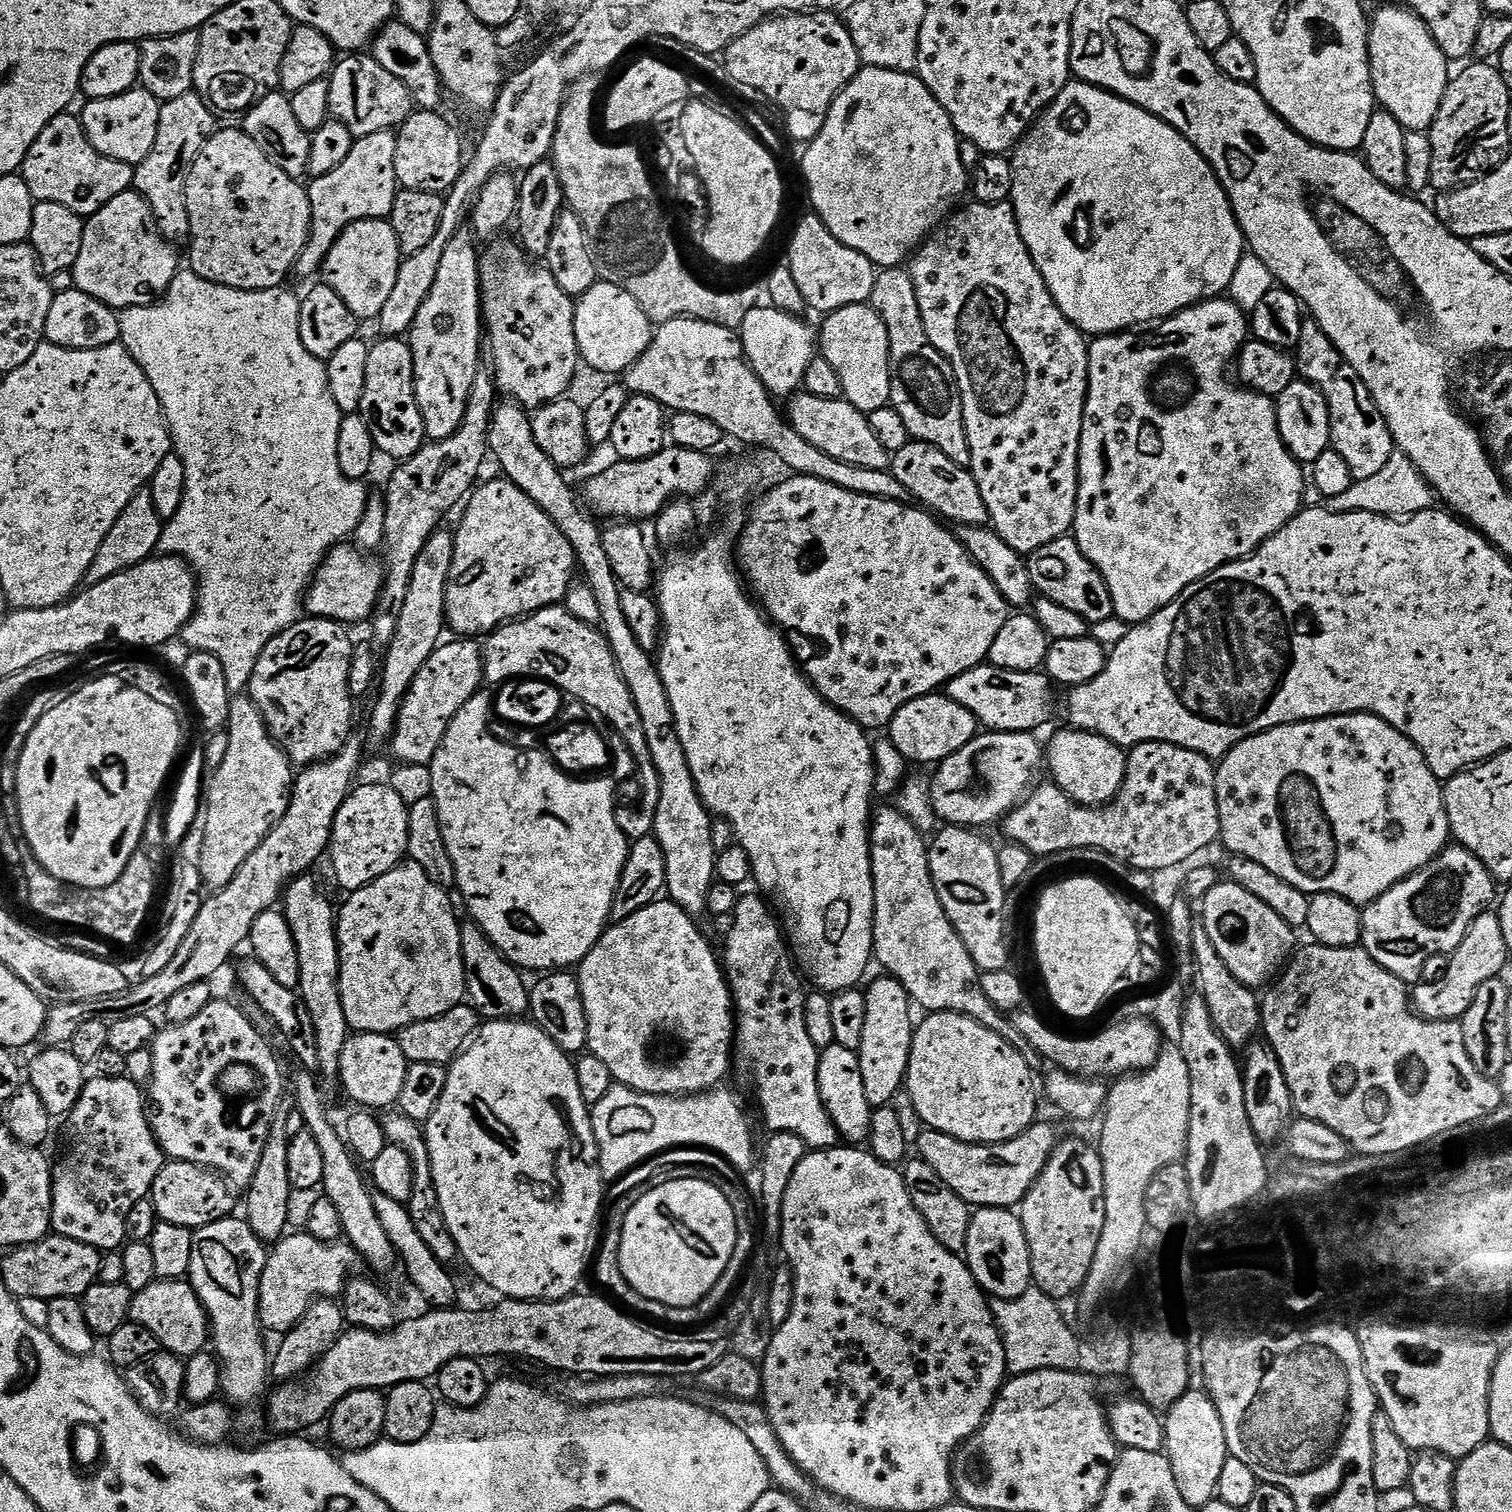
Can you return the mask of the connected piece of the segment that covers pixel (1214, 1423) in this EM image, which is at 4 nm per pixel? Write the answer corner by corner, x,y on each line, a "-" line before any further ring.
1199,1391
1185,1392
1172,1408
1167,1409
1164,1420
1164,1447
1174,1470
1174,1482
1178,1482
1178,1491
1193,1510
1217,1499
1218,1478
1230,1455
1226,1446
1226,1430
1222,1430
1222,1418
1216,1404
1208,1397
1207,1391

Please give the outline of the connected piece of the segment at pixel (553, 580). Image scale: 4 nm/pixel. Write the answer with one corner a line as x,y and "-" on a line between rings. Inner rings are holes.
507,478
499,479
485,479
467,497
468,509
460,525
454,528
454,566
450,566
444,615
447,627
451,631
453,628
456,631
453,633
460,638
480,638
495,632
502,624
559,605
574,583
572,575
578,572
576,555
562,530
558,530
556,523
519,486

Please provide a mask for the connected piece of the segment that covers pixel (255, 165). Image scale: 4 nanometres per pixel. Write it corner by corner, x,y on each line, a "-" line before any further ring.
239,127
223,128
205,139
186,178
184,197
192,231
191,271
215,284
251,292
281,287
284,279
293,275
298,258
310,238
312,211
308,189
290,174
278,170
278,166
266,158
262,146
258,146
258,142

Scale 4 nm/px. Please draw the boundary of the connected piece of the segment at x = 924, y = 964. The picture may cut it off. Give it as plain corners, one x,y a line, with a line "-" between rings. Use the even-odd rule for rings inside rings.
894,806
880,807
873,813
870,822
871,868
872,881
875,888
875,921
872,924
873,957
889,971
906,989
909,997
917,1007
922,1006
927,1013
959,1012
961,1016
968,1016
978,1021
988,1030
1002,1037
1008,1045
1018,1050
1029,1063
1037,1061
1037,1052
1028,1044
1026,1037
1019,1032
1011,1017
1005,1016
999,1009
985,998
980,984
980,971
976,963
966,950
961,936
953,928
953,924
946,917
941,899
933,888
932,875
929,870
928,844
923,833
901,814

